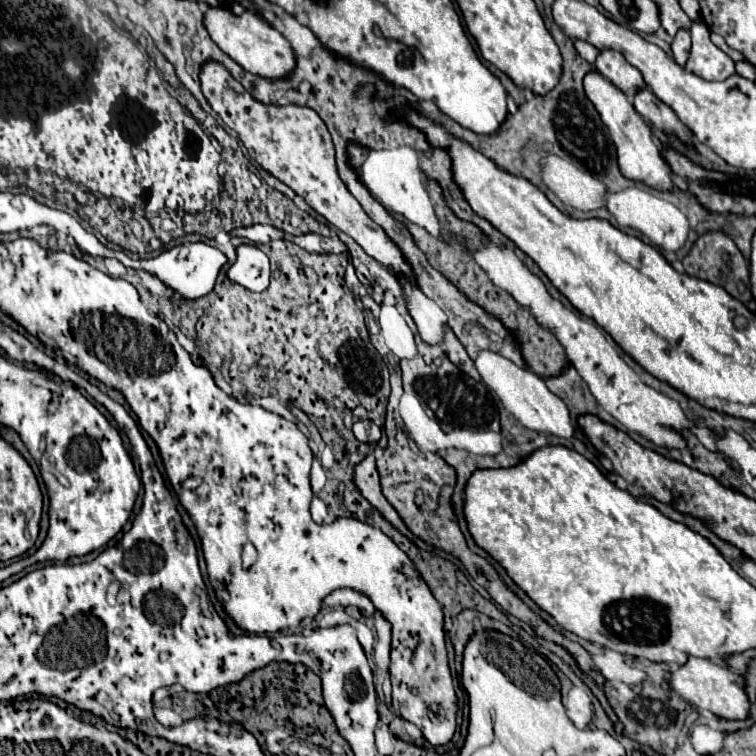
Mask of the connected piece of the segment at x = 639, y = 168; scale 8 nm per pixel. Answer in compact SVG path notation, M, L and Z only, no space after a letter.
M600 72L586 74L584 88L586 88L586 96L592 100L592 104L600 112L602 122L610 130L610 136L612 136L612 142L614 142L616 154L618 154L618 168L620 168L620 172L626 178L642 182L642 184L646 184L646 186L650 186L654 190L660 190L660 192L674 190L672 172L670 172L666 160L662 158L660 146L656 146L650 126L634 110L632 102L626 98L626 94L622 90L618 90L612 82L608 82Z

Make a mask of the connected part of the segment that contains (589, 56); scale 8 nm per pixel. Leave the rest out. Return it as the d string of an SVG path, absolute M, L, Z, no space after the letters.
M576 40L576 42L574 42L574 46L576 46L578 54L580 54L586 62L590 62L590 64L594 64L594 62L596 62L596 56L600 54L600 50L598 50L598 48L594 48L592 44L588 44L588 42L584 42L584 40Z

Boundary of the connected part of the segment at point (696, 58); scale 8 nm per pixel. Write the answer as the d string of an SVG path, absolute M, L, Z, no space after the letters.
M692 24L692 48L686 62L686 70L704 80L726 80L732 76L734 60L716 48L710 40L710 30L704 24Z

